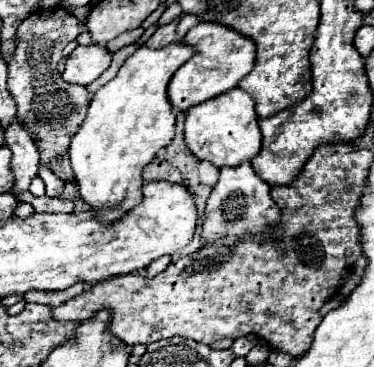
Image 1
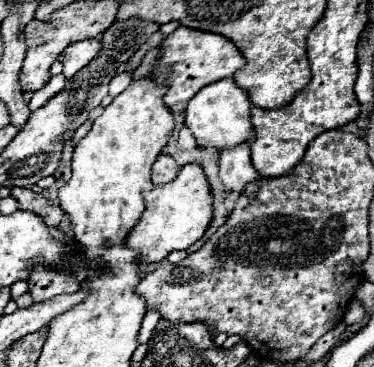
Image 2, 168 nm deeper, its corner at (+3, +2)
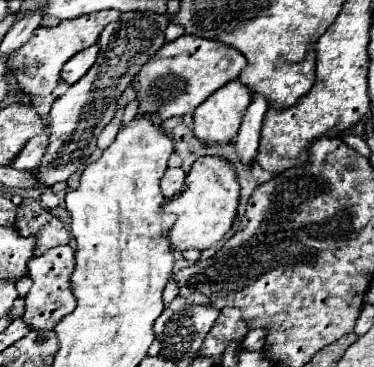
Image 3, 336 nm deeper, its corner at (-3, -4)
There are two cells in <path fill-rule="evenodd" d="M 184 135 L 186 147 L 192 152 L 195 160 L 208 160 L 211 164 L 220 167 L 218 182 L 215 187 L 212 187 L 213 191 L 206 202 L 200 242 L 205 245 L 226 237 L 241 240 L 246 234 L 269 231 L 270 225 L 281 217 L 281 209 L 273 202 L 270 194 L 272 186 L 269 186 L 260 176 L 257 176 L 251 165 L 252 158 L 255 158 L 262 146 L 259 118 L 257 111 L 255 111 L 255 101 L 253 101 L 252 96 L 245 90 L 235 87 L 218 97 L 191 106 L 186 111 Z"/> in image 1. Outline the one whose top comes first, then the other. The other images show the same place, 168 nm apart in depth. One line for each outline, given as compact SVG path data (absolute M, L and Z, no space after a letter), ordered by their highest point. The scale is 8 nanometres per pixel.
M238 87L188 108L184 135L186 147L195 160L208 160L218 167L238 166L242 162L251 161L262 146L255 101L249 93Z
M251 161L238 166L220 167L220 175L211 195L207 199L201 241L203 245L220 238L233 237L241 240L246 234L266 233L270 225L281 217L281 209L273 202L271 188L253 171Z

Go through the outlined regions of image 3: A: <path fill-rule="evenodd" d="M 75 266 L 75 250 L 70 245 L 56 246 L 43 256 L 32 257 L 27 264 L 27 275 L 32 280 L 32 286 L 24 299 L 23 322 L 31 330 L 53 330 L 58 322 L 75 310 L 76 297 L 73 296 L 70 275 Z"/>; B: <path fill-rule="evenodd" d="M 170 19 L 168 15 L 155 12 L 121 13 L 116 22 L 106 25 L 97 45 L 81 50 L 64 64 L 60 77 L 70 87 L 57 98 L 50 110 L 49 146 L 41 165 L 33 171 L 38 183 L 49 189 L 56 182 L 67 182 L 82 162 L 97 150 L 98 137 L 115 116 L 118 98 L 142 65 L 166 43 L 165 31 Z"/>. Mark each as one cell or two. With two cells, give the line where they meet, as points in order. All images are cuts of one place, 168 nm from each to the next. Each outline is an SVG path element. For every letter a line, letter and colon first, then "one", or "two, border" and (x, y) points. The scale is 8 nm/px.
A: one
B: two, border (97, 45), (98, 51), (95, 60), (71, 86)

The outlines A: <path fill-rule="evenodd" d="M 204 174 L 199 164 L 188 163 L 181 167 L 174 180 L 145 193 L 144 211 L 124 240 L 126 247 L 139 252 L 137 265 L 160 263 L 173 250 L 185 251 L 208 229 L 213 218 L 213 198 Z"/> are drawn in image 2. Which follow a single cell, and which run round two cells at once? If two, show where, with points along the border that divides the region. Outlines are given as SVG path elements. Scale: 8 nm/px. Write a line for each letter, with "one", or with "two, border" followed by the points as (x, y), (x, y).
A: one

